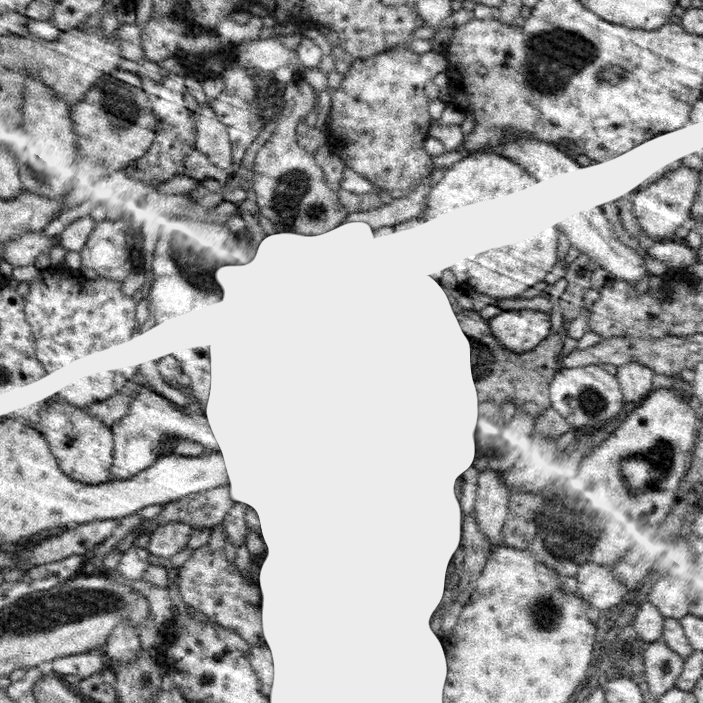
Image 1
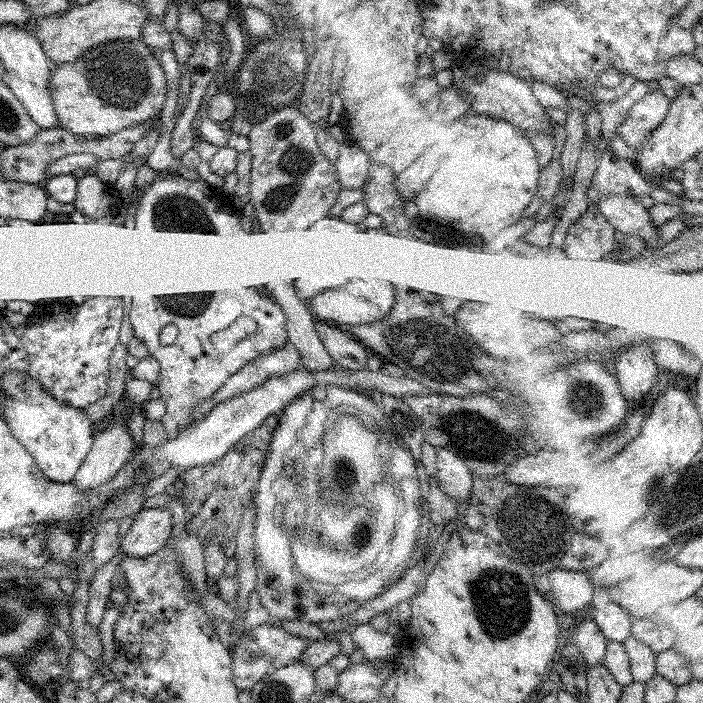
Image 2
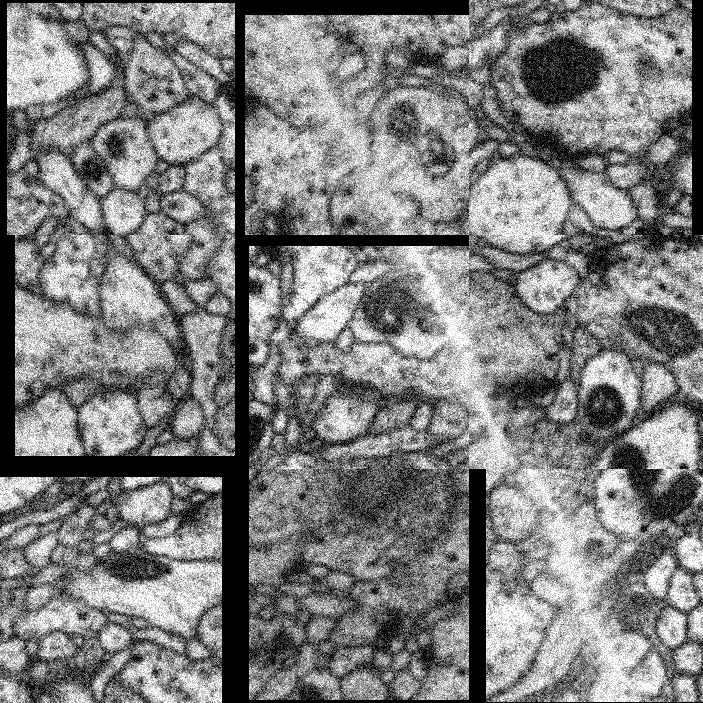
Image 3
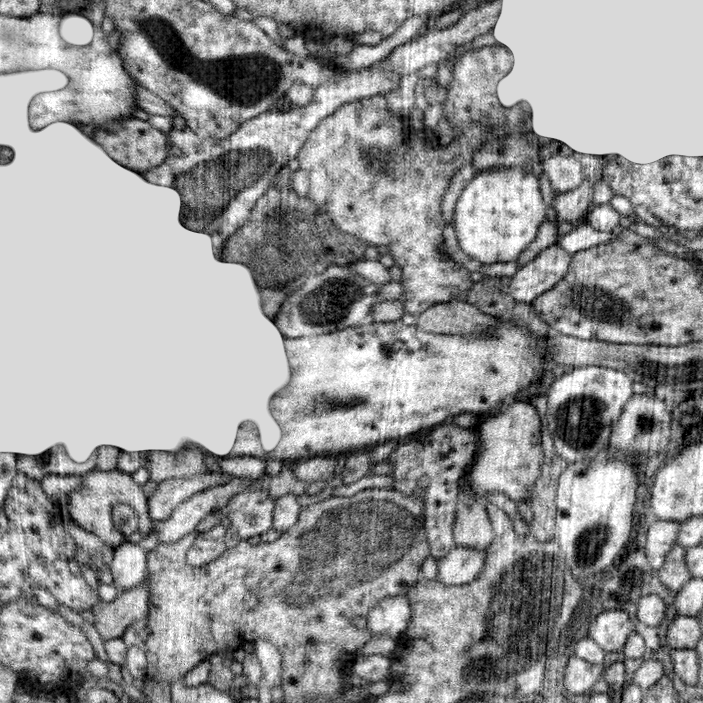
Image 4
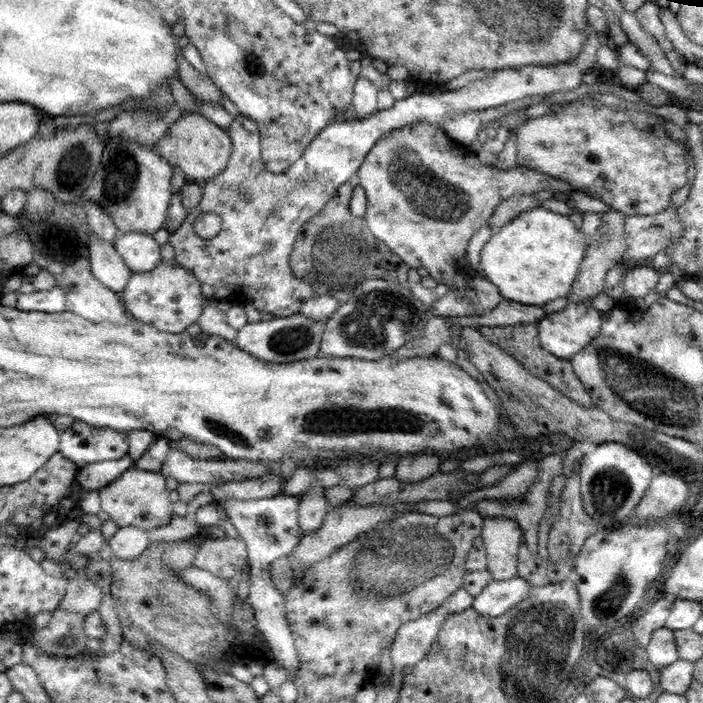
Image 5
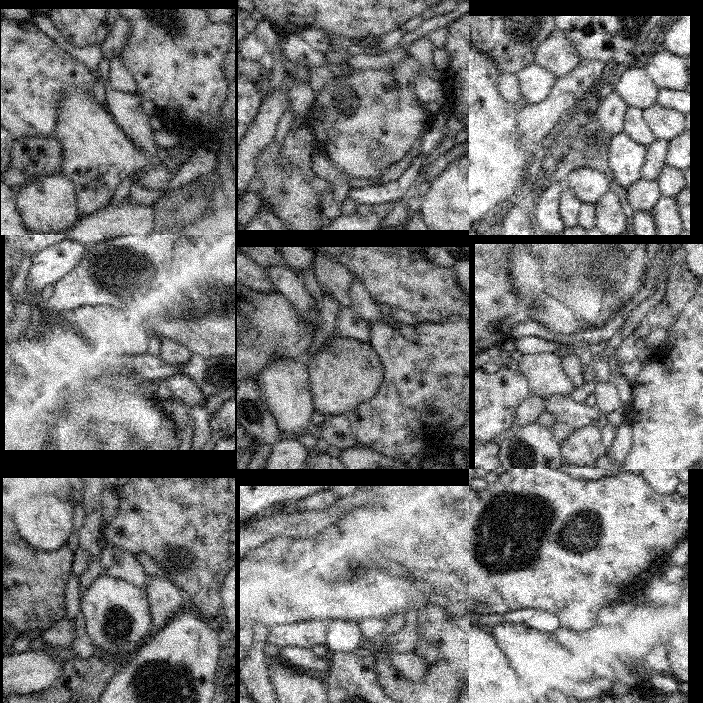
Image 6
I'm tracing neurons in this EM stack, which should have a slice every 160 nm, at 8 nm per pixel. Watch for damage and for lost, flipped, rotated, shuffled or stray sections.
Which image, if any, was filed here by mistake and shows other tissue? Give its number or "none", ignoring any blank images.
none

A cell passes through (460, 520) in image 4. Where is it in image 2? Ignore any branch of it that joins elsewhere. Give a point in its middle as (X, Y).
(453, 478)

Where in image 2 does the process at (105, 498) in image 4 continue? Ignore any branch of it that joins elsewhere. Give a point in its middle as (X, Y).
(150, 532)

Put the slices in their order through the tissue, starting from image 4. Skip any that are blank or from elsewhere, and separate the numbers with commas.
4, 5, 3, 6, 1, 2

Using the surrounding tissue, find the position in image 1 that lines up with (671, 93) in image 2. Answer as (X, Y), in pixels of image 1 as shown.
(698, 166)

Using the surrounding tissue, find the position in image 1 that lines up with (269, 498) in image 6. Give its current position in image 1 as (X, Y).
(72, 518)

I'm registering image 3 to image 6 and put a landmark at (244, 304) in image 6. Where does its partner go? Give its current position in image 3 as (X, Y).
(83, 48)

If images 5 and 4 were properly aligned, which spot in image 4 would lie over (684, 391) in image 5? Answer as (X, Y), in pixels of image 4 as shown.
(648, 305)

